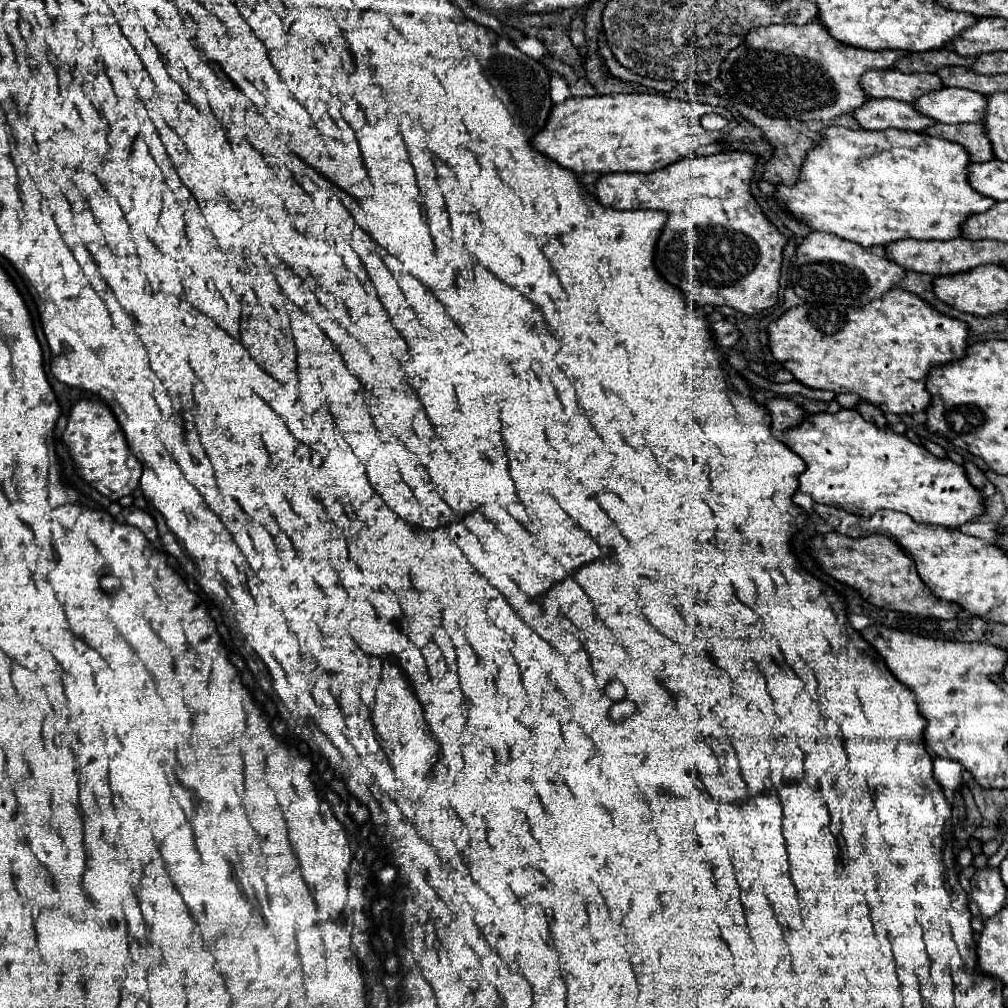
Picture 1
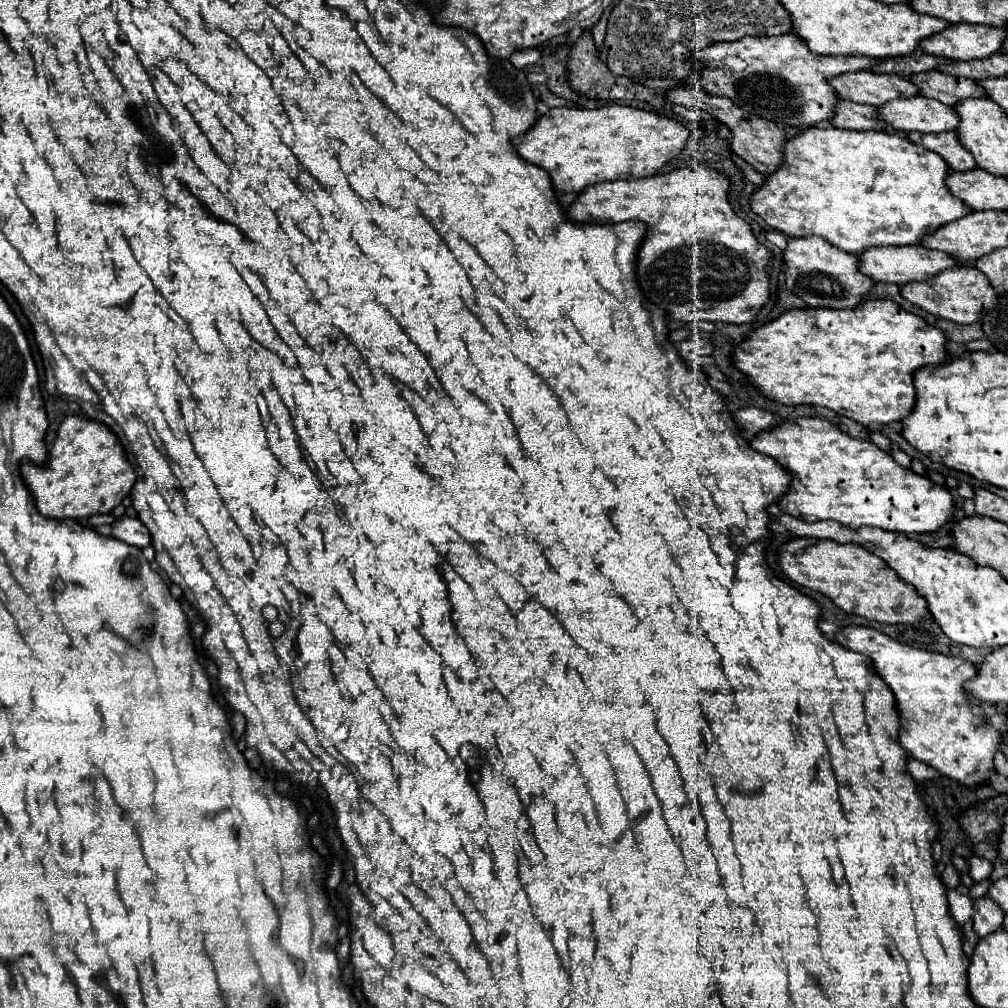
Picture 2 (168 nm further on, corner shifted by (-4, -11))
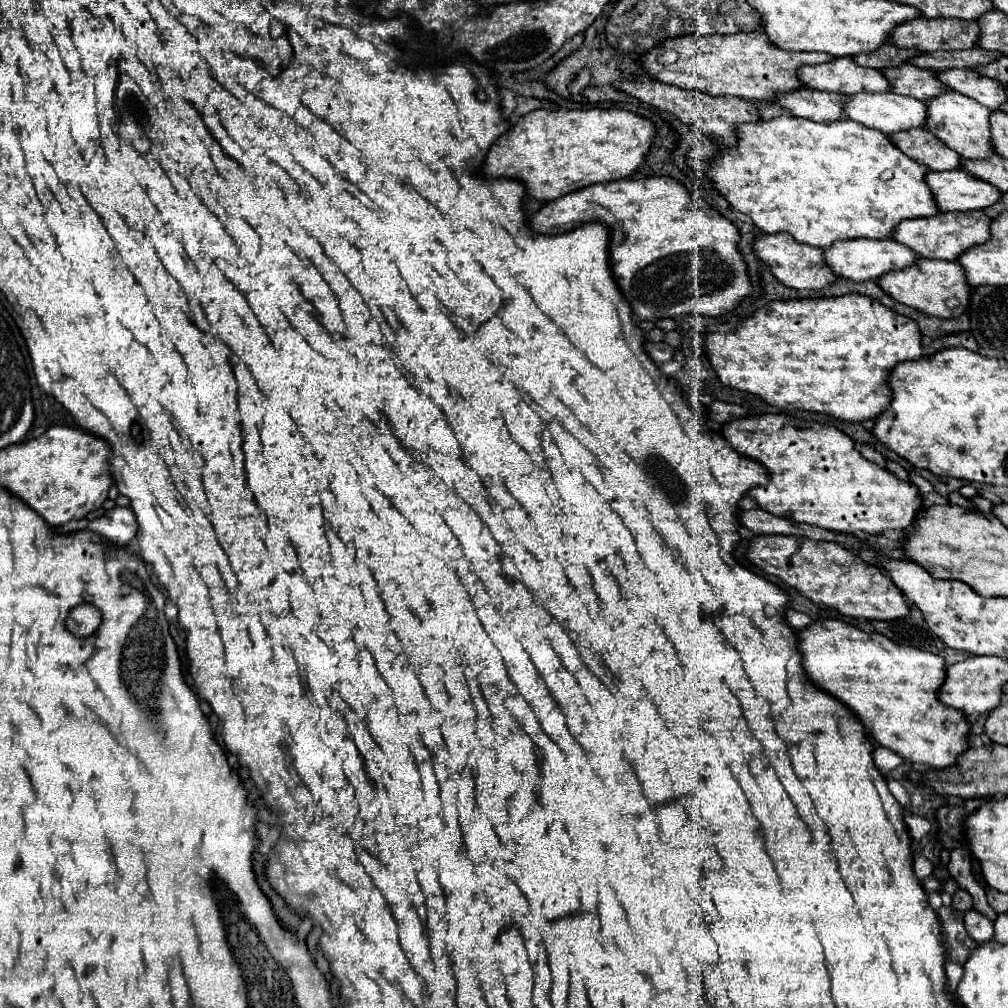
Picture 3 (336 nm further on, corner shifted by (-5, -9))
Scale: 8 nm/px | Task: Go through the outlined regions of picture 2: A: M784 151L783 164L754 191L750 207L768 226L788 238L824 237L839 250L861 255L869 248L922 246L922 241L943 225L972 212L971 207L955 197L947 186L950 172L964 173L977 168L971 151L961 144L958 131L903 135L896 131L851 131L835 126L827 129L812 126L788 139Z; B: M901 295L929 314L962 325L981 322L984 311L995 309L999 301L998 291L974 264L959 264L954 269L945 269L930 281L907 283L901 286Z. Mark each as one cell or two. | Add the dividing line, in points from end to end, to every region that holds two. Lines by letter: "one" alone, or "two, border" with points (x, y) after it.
A: two, border (904, 135), (916, 144), (936, 152), (946, 163), (950, 171)
B: one

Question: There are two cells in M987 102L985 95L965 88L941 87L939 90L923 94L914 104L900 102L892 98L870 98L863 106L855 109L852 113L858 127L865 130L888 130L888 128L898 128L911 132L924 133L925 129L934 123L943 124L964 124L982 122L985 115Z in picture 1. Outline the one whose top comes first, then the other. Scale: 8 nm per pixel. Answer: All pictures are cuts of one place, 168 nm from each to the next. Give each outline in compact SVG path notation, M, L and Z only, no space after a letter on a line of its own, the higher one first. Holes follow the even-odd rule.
M941 87L923 94L912 106L934 123L964 124L982 122L987 108L985 95L965 88Z
M870 98L863 106L852 113L858 127L865 130L888 130L898 128L911 132L924 133L925 129L934 124L931 117L919 114L911 104L892 98Z

